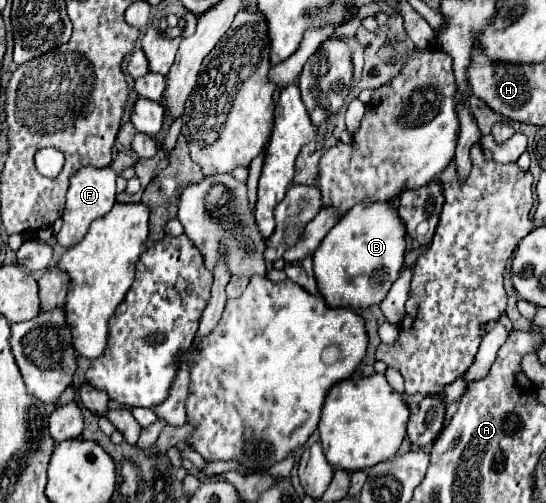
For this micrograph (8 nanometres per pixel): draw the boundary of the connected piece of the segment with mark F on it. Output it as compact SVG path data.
M87 167L87 169L81 169L79 173L75 173L71 177L71 183L69 183L69 191L67 191L67 201L65 201L65 211L63 211L63 227L61 231L57 233L57 241L59 245L63 247L73 247L75 243L79 243L91 221L99 219L99 217L105 217L113 205L115 205L115 171L111 167L105 167L105 169L95 169L95 167Z

